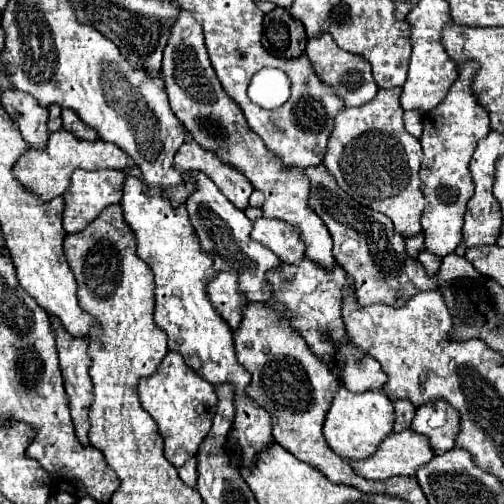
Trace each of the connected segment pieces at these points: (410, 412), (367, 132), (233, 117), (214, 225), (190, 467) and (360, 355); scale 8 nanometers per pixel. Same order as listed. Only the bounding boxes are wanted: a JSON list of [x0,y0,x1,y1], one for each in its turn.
[[394,400,416,432],[324,88,426,238],[162,10,334,270],[186,172,280,302],[178,456,198,486],[340,342,388,394]]

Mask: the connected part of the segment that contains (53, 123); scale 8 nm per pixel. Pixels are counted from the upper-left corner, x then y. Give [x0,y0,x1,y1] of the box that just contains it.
[48,104,62,132]

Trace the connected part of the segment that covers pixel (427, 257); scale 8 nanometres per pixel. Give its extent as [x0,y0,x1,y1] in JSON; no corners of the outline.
[418,250,442,274]

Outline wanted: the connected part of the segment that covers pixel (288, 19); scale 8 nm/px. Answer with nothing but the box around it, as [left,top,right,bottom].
[264,8,306,58]

